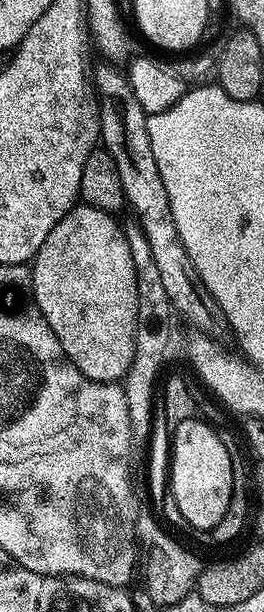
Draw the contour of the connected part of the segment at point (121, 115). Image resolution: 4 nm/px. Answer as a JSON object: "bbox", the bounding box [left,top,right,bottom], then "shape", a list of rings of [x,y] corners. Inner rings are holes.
{"bbox":[90,62,223,333],"shape":[[[103,62],[90,69],[91,83],[97,89],[99,101],[99,135],[102,148],[117,162],[117,174],[121,177],[123,198],[136,217],[153,250],[153,259],[161,270],[162,283],[171,300],[171,307],[178,313],[184,312],[206,333],[214,333],[214,328],[221,324],[223,311],[217,302],[204,290],[196,279],[193,262],[181,246],[177,234],[177,222],[173,222],[173,210],[169,210],[169,194],[165,194],[165,182],[161,182],[161,170],[157,170],[157,161],[153,158],[153,146],[149,146],[147,129],[148,113],[144,112],[137,94],[133,94],[127,73],[121,67],[114,68],[114,63]]]}

